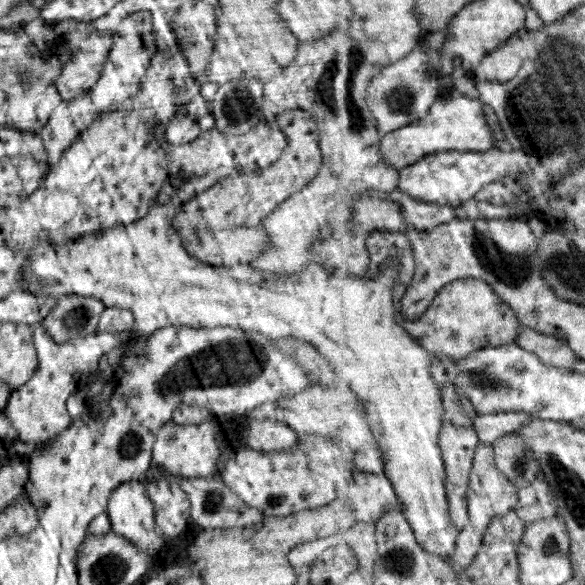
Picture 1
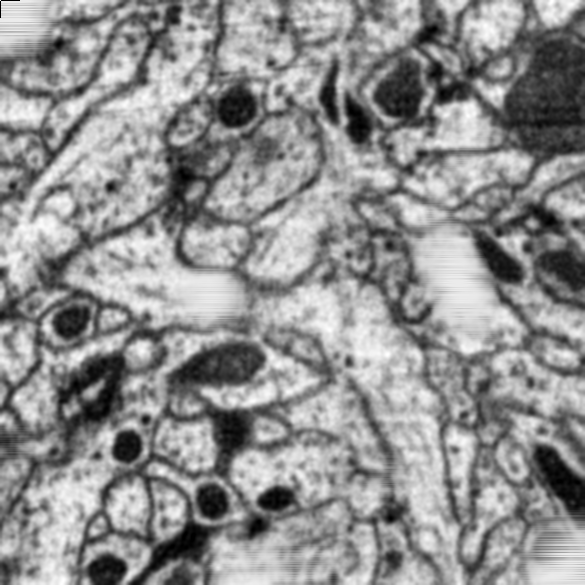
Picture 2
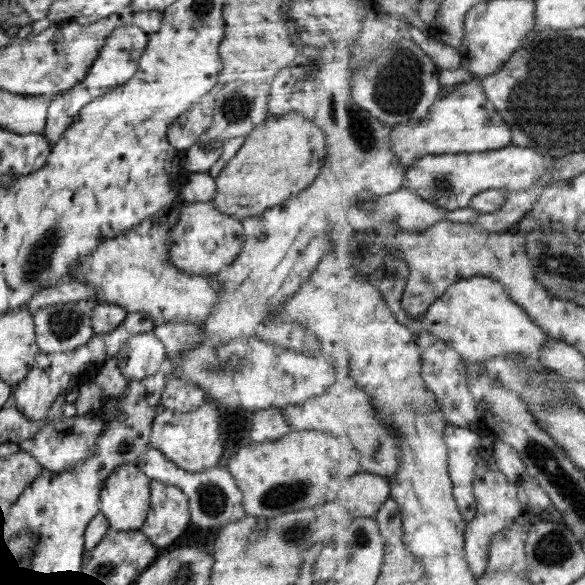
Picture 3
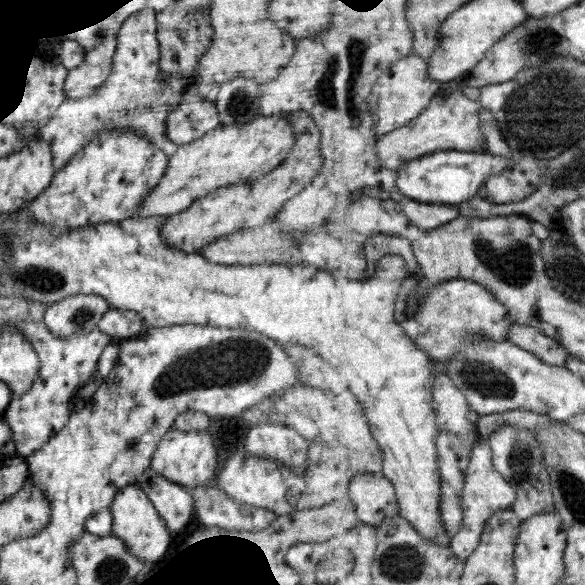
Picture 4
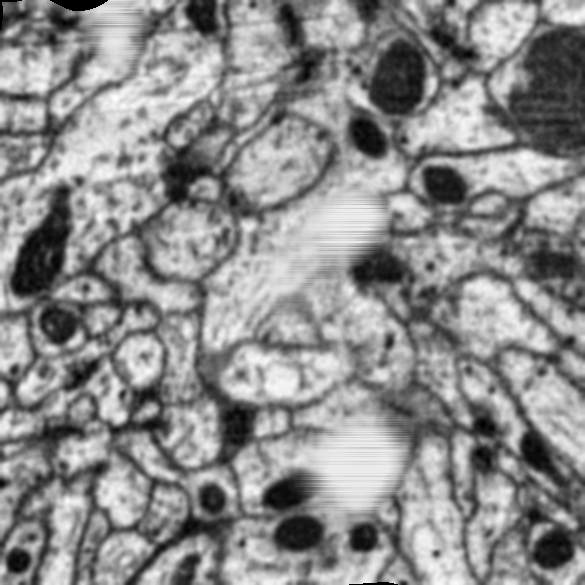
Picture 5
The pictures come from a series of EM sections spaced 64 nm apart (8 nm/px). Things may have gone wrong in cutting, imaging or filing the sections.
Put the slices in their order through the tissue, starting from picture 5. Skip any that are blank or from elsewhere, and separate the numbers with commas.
5, 3, 2, 1, 4

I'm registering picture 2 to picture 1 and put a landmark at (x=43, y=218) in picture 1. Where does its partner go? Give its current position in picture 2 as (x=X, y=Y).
(x=43, y=218)

